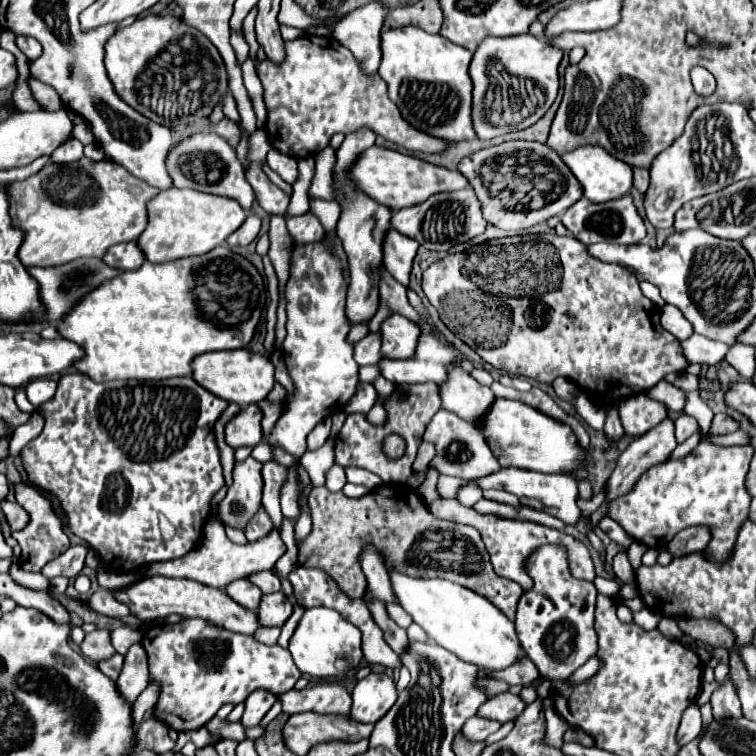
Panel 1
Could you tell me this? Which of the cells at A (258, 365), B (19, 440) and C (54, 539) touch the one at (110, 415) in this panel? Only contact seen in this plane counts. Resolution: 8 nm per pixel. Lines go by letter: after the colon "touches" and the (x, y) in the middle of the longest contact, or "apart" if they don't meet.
A: touches (208, 390)
B: touches (38, 434)
C: touches (39, 489)

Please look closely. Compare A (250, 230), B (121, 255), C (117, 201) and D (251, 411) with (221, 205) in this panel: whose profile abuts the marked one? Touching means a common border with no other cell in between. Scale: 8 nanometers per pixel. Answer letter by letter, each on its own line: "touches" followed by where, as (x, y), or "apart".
A: touches (237, 227)
B: touches (140, 250)
C: touches (147, 215)
D: apart

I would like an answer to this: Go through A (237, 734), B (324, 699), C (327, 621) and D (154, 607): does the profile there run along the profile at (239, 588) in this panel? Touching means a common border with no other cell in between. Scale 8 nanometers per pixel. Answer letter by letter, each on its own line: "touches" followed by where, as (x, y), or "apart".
A: apart
B: apart
C: apart
D: touches (237, 601)

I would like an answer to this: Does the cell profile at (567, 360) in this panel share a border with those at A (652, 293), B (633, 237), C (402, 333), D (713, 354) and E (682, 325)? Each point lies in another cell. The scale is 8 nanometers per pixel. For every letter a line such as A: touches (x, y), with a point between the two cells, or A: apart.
A: touches (647, 297)
B: touches (579, 240)
C: apart
D: touches (682, 352)
E: touches (666, 329)

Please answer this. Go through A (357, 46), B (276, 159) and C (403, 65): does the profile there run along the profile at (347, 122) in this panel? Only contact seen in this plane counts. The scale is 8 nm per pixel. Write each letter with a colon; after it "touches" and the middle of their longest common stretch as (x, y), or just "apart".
A: touches (353, 56)
B: touches (284, 154)
C: touches (403, 117)

